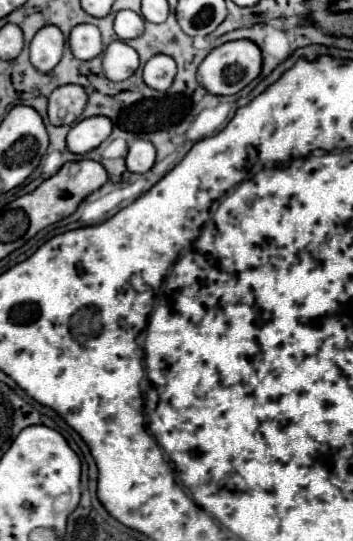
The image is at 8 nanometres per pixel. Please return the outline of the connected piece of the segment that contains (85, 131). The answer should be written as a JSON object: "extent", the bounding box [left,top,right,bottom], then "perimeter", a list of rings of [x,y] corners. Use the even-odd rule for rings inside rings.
{"extent":[67,116,113,154],"perimeter":[[[93,116],[77,122],[69,134],[67,134],[67,150],[73,154],[85,154],[89,150],[95,150],[109,134],[111,134],[113,122],[109,118]]]}

